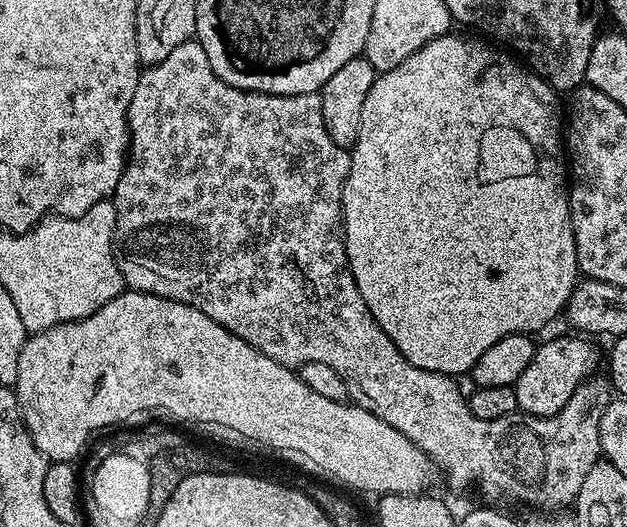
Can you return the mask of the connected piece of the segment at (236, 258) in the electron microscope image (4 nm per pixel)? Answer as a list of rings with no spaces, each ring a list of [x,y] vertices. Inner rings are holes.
[[[195,39],[179,43],[179,47],[175,47],[175,51],[171,51],[171,55],[167,55],[167,59],[163,59],[163,63],[148,66],[148,68],[138,76],[135,95],[131,95],[129,135],[127,138],[127,164],[125,170],[121,173],[119,183],[115,187],[115,191],[111,198],[115,211],[117,212],[117,226],[113,232],[113,257],[117,260],[117,266],[121,272],[122,279],[125,280],[125,284],[130,290],[138,293],[154,293],[155,295],[166,297],[172,301],[187,303],[191,307],[203,311],[203,315],[207,315],[207,319],[215,319],[215,323],[219,323],[219,327],[223,327],[231,335],[239,335],[239,339],[251,343],[251,347],[255,347],[263,355],[275,359],[275,363],[288,365],[290,367],[300,367],[310,361],[311,363],[327,363],[331,367],[335,367],[335,371],[339,371],[339,379],[343,379],[343,383],[347,383],[347,391],[349,392],[348,400],[352,402],[352,404],[358,405],[361,409],[371,411],[371,415],[383,419],[383,423],[395,427],[395,431],[407,435],[407,439],[411,439],[411,443],[415,443],[415,447],[422,449],[423,452],[433,460],[433,464],[439,470],[440,476],[442,473],[442,475],[449,480],[451,488],[465,489],[468,485],[478,485],[478,487],[481,488],[482,495],[490,497],[490,499],[493,500],[490,502],[522,501],[525,505],[533,505],[529,507],[537,511],[561,511],[566,507],[572,506],[579,495],[579,487],[583,487],[583,479],[587,479],[587,471],[591,471],[591,467],[602,456],[601,440],[599,439],[599,423],[603,419],[603,411],[609,406],[611,400],[610,382],[601,375],[590,377],[588,381],[583,382],[583,384],[577,388],[575,395],[571,395],[571,399],[567,399],[567,403],[564,407],[550,417],[531,417],[527,413],[518,411],[511,414],[510,417],[504,417],[503,419],[479,419],[479,415],[475,415],[471,411],[466,394],[464,392],[461,394],[460,391],[457,390],[457,385],[453,382],[456,380],[454,380],[452,376],[436,373],[435,371],[423,371],[423,367],[415,367],[415,363],[407,363],[407,359],[403,359],[399,347],[395,347],[395,343],[391,343],[387,331],[383,331],[383,327],[379,327],[379,323],[375,323],[371,311],[367,311],[367,303],[363,303],[363,295],[359,295],[359,287],[355,283],[353,272],[349,270],[349,260],[345,254],[343,222],[341,220],[341,192],[345,186],[345,177],[349,174],[350,156],[350,150],[339,147],[335,143],[335,139],[331,139],[331,135],[327,135],[325,124],[323,123],[323,103],[321,102],[320,92],[304,93],[303,95],[271,95],[270,93],[256,93],[255,91],[247,91],[239,87],[231,87],[227,83],[223,83],[223,79],[219,79],[219,75],[215,75],[215,71],[211,71],[211,63],[207,59],[207,51],[203,51],[203,47],[200,43]]]

